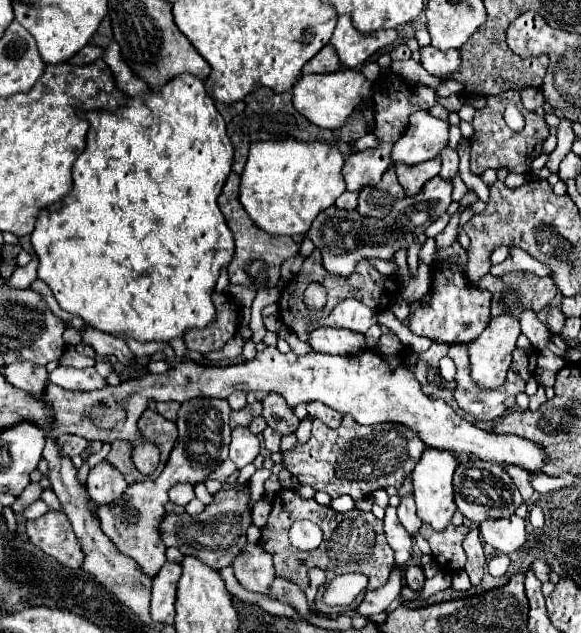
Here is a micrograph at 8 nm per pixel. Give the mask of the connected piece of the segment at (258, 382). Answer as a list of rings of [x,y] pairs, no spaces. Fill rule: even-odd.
[[[266,347],[252,361],[244,361],[238,365],[210,367],[210,365],[198,365],[194,361],[186,361],[182,365],[168,369],[162,375],[148,373],[144,377],[128,379],[116,387],[104,387],[100,391],[68,391],[68,389],[60,389],[60,385],[50,383],[46,389],[46,401],[50,407],[50,417],[54,417],[54,423],[56,423],[54,437],[60,437],[64,433],[76,433],[86,437],[88,441],[98,439],[104,443],[110,443],[114,439],[126,439],[134,443],[132,457],[134,457],[136,469],[144,475],[150,475],[158,467],[160,453],[152,443],[148,441],[142,443],[136,427],[140,415],[146,411],[150,401],[184,403],[196,397],[226,399],[238,389],[246,393],[248,391],[280,393],[292,407],[300,403],[322,401],[344,415],[352,415],[354,421],[358,421],[360,425],[376,425],[384,421],[404,423],[410,429],[414,429],[422,437],[422,441],[430,447],[446,449],[452,453],[456,451],[456,453],[476,455],[482,461],[492,461],[500,465],[518,465],[532,473],[542,473],[544,465],[550,461],[542,445],[536,445],[534,441],[522,439],[518,435],[498,435],[492,431],[484,431],[474,423],[456,415],[454,409],[444,403],[444,399],[434,401],[426,397],[418,379],[406,367],[400,365],[396,371],[392,371],[376,351],[360,351],[352,357],[310,351],[308,355],[300,357],[300,355],[294,355],[292,351],[280,353],[276,347]],[[106,395],[122,403],[126,409],[126,421],[122,423],[122,427],[114,427],[112,431],[96,427],[90,417],[92,409],[102,405]]]

